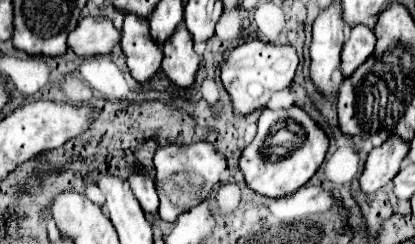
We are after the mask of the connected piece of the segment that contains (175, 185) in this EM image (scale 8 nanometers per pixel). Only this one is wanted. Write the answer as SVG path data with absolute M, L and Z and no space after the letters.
M210 142L168 144L156 152L154 168L156 192L160 196L160 218L164 222L174 222L178 214L186 212L192 206L198 206L210 196L212 186L220 180L220 174L226 170L226 158L218 154L214 144Z

